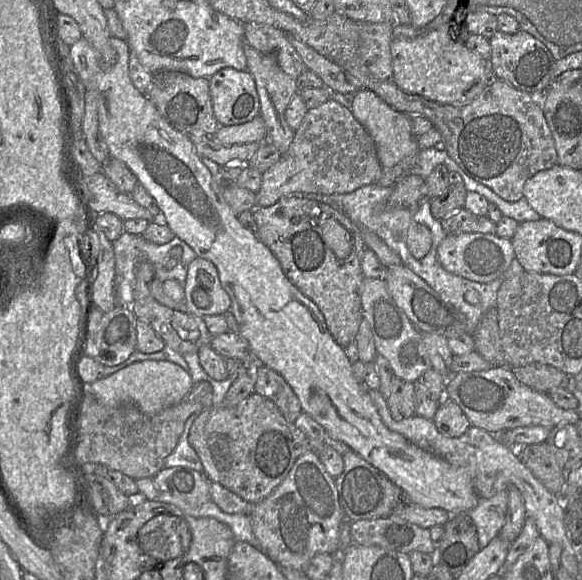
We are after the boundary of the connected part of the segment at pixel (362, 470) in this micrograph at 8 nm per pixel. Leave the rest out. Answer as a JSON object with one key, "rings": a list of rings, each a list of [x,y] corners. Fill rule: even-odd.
{"rings":[[[349,450],[342,457],[344,469],[335,478],[335,485],[339,504],[345,514],[345,518],[356,522],[359,520],[387,518],[392,515],[396,506],[405,498],[400,488],[354,451]]]}

